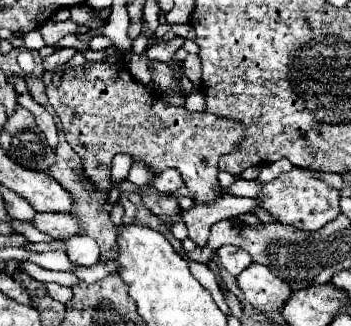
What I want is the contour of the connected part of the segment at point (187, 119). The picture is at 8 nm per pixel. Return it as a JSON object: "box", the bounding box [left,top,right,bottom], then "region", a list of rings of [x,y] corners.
{"box":[47,60,243,202],"region":[[[123,60],[119,62],[85,62],[83,66],[77,66],[73,70],[67,70],[61,78],[59,86],[49,84],[47,86],[47,98],[49,104],[55,108],[65,138],[73,146],[73,150],[81,156],[83,168],[87,178],[95,184],[95,188],[107,196],[111,192],[111,160],[115,154],[129,154],[133,162],[145,162],[147,168],[153,174],[159,174],[161,170],[175,168],[181,172],[187,188],[195,194],[195,202],[213,202],[217,198],[215,188],[217,182],[217,162],[223,154],[231,154],[237,148],[239,138],[243,136],[243,126],[233,120],[221,120],[215,114],[201,112],[193,114],[187,112],[181,106],[169,106],[161,100],[159,92],[149,90],[145,84],[137,82]]]}

